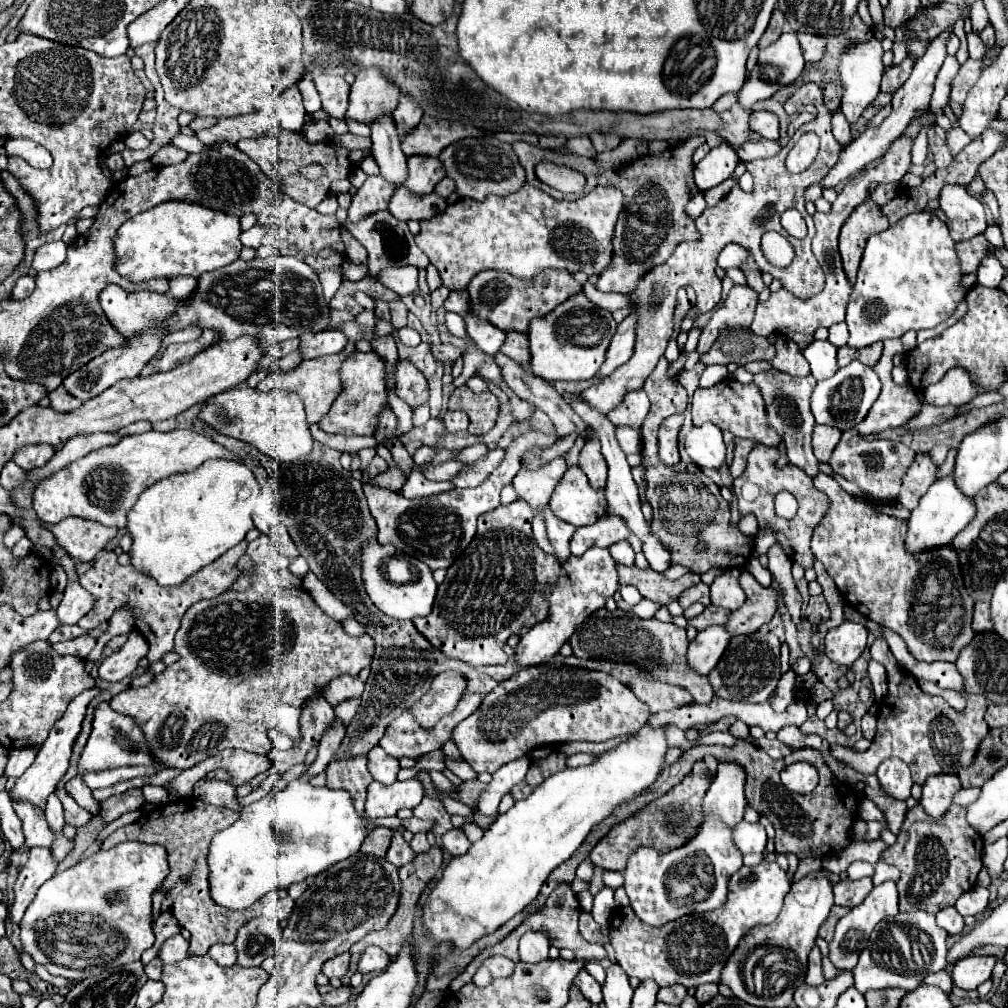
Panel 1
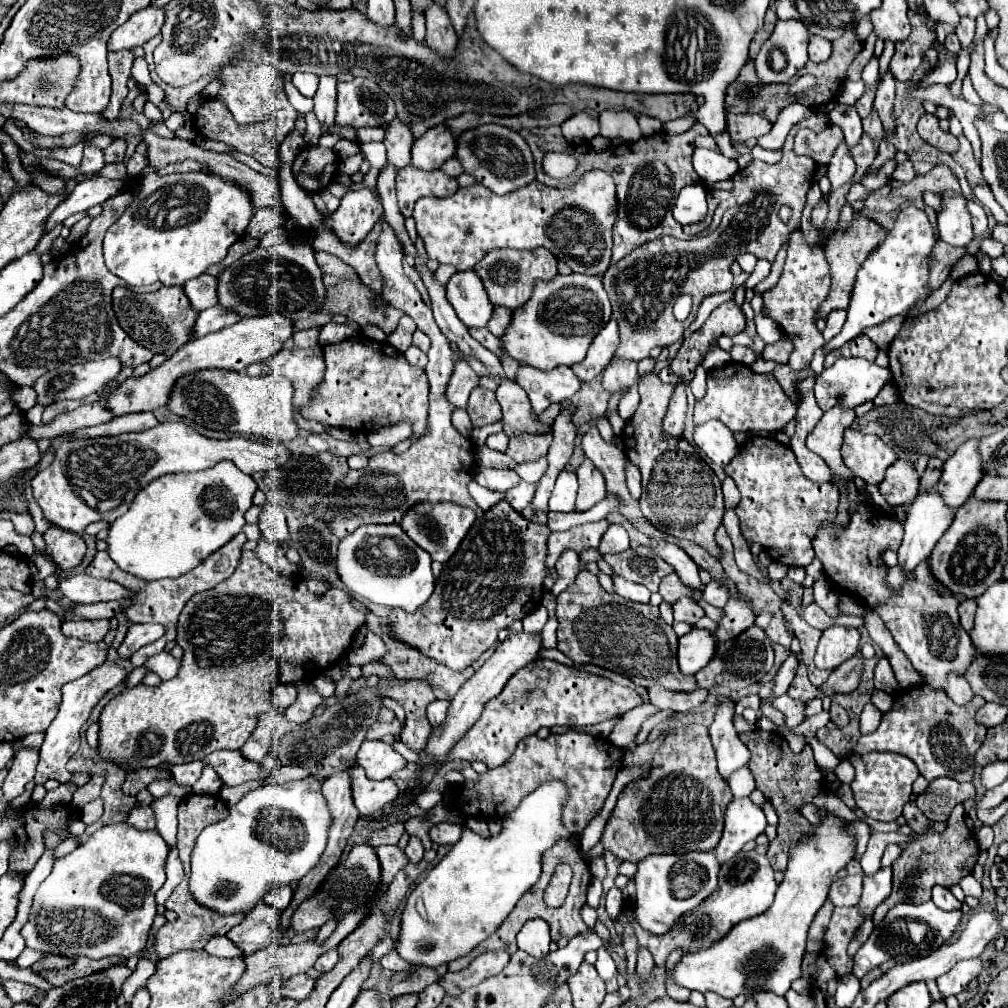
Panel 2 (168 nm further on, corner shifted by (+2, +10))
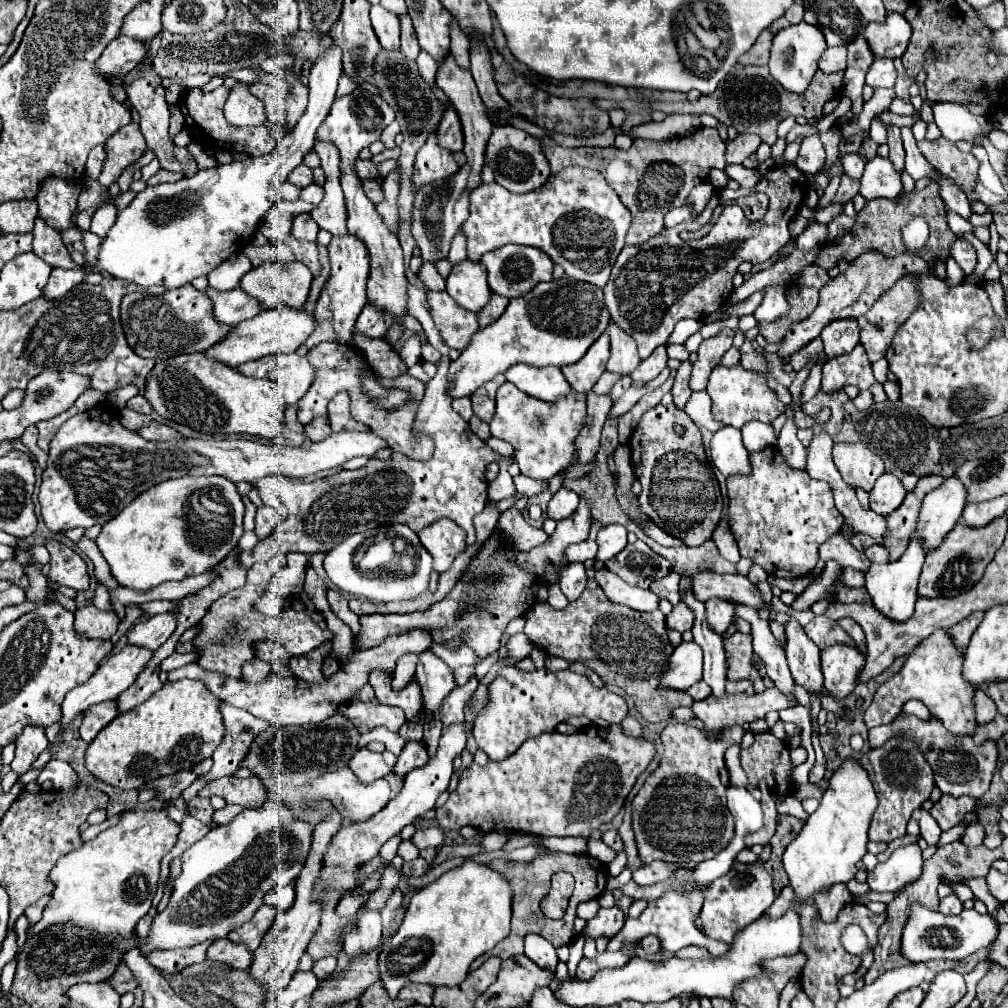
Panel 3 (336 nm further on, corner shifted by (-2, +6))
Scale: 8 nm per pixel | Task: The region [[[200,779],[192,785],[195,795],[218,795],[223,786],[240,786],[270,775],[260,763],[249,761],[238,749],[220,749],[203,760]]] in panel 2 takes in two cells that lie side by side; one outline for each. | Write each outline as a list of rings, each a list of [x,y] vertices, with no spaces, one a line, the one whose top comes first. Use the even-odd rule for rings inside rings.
[[[220,749],[212,752],[204,757],[203,764],[206,763],[218,773],[224,786],[240,786],[270,775],[268,769],[264,769],[260,763],[249,761],[238,749]]]
[[[208,763],[204,764],[202,769],[203,773],[200,775],[200,779],[191,787],[192,792],[195,795],[218,795],[224,786],[220,776]]]

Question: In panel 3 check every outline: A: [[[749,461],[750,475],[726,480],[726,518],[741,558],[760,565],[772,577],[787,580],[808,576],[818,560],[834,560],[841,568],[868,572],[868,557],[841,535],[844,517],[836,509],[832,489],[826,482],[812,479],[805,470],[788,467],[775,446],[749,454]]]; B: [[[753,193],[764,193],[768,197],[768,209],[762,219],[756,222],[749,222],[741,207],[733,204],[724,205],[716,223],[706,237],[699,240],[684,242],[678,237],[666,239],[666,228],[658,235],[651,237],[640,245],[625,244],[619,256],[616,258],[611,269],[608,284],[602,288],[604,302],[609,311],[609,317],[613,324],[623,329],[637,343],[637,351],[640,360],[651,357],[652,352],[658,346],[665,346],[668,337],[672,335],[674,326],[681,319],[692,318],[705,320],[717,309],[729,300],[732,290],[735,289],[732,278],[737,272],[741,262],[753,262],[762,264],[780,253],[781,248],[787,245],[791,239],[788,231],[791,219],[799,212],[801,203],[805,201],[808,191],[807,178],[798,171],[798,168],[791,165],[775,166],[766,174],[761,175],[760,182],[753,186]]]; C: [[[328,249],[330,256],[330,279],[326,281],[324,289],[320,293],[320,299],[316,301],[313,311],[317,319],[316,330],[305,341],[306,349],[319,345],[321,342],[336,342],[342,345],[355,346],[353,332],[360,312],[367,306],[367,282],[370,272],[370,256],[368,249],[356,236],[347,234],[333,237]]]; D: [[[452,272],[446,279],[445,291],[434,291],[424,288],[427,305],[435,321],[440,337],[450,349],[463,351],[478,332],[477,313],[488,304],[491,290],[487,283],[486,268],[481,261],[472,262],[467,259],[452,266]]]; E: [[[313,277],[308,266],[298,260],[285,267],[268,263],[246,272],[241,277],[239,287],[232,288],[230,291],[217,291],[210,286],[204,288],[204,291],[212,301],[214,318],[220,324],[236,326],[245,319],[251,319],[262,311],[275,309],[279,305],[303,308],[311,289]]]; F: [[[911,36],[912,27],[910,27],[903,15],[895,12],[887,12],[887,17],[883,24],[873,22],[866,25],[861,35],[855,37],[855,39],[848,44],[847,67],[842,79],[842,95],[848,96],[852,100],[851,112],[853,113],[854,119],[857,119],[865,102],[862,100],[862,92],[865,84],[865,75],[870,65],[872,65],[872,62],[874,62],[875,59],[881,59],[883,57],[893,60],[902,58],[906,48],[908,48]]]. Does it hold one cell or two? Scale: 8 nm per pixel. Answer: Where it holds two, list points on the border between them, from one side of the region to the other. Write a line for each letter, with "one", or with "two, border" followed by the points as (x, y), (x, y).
A: two, border (840, 532), (834, 532), (818, 548), (819, 559)
B: one
C: one
D: two, border (446, 290), (458, 304), (476, 314)
E: two, border (239, 287), (256, 299), (265, 309)
F: two, border (861, 33), (869, 47), (869, 51), (875, 58)

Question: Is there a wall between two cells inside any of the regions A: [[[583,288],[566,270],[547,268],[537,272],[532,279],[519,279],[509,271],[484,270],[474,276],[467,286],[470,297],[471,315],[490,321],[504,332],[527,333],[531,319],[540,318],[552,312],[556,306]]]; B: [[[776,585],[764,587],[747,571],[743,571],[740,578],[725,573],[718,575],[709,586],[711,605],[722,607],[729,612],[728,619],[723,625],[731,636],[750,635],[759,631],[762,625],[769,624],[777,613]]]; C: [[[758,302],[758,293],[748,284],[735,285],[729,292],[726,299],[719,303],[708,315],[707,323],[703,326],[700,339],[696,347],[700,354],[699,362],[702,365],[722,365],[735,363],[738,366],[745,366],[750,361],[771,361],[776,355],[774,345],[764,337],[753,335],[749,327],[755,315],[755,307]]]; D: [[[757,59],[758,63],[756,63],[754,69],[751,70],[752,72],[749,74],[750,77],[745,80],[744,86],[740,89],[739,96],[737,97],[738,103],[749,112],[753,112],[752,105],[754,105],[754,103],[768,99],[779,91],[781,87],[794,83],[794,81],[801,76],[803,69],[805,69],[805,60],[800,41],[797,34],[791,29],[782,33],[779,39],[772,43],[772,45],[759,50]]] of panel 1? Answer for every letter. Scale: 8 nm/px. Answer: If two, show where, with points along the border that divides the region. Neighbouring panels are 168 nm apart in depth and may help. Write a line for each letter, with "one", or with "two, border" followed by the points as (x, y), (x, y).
A: one
B: two, border (739, 578), (738, 582), (744, 594), (743, 603), (729, 612)
C: two, border (748, 328), (738, 326), (725, 329), (711, 344), (709, 349), (700, 355)
D: one

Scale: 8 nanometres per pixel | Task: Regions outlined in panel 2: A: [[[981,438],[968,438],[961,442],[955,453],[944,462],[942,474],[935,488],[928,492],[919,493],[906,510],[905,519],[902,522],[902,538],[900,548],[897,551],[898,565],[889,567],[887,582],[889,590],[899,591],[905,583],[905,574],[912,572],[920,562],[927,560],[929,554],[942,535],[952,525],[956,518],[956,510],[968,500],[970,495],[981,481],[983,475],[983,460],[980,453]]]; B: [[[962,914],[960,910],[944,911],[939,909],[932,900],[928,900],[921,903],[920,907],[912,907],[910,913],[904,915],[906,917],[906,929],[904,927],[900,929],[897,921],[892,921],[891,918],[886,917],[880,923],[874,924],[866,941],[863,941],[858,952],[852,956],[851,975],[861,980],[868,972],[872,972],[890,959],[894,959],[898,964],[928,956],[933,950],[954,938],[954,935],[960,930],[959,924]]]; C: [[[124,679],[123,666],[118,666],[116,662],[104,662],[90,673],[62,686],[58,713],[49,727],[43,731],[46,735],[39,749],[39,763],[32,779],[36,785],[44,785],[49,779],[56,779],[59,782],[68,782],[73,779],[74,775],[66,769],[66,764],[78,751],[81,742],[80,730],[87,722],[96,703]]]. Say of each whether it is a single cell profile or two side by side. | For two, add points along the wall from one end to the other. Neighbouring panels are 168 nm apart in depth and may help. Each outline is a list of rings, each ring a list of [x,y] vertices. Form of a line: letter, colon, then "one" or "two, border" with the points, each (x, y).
A: two, border (935, 487), (943, 500), (956, 508)
B: one
C: one

